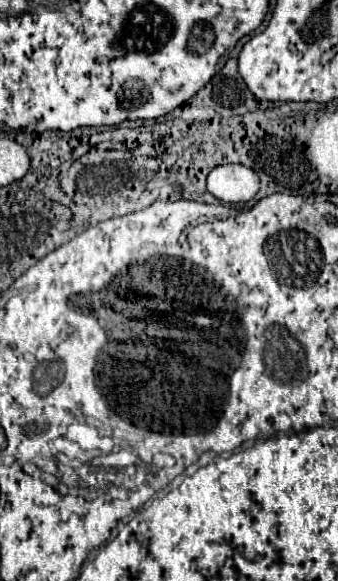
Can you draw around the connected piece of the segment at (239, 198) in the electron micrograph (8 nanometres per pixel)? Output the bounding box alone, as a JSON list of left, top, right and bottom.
[207,165,259,203]

